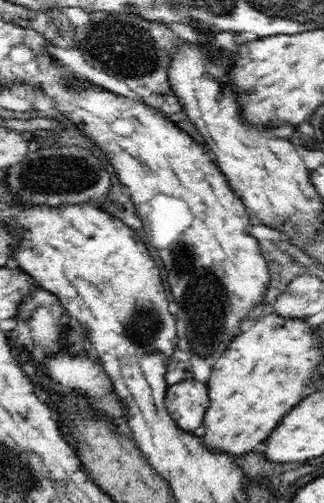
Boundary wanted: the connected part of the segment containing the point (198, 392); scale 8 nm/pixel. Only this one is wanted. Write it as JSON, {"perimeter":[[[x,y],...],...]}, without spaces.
{"perimeter":[[[194,378],[181,380],[168,386],[164,403],[177,426],[193,433],[203,425],[203,418],[210,403],[207,384]]]}

